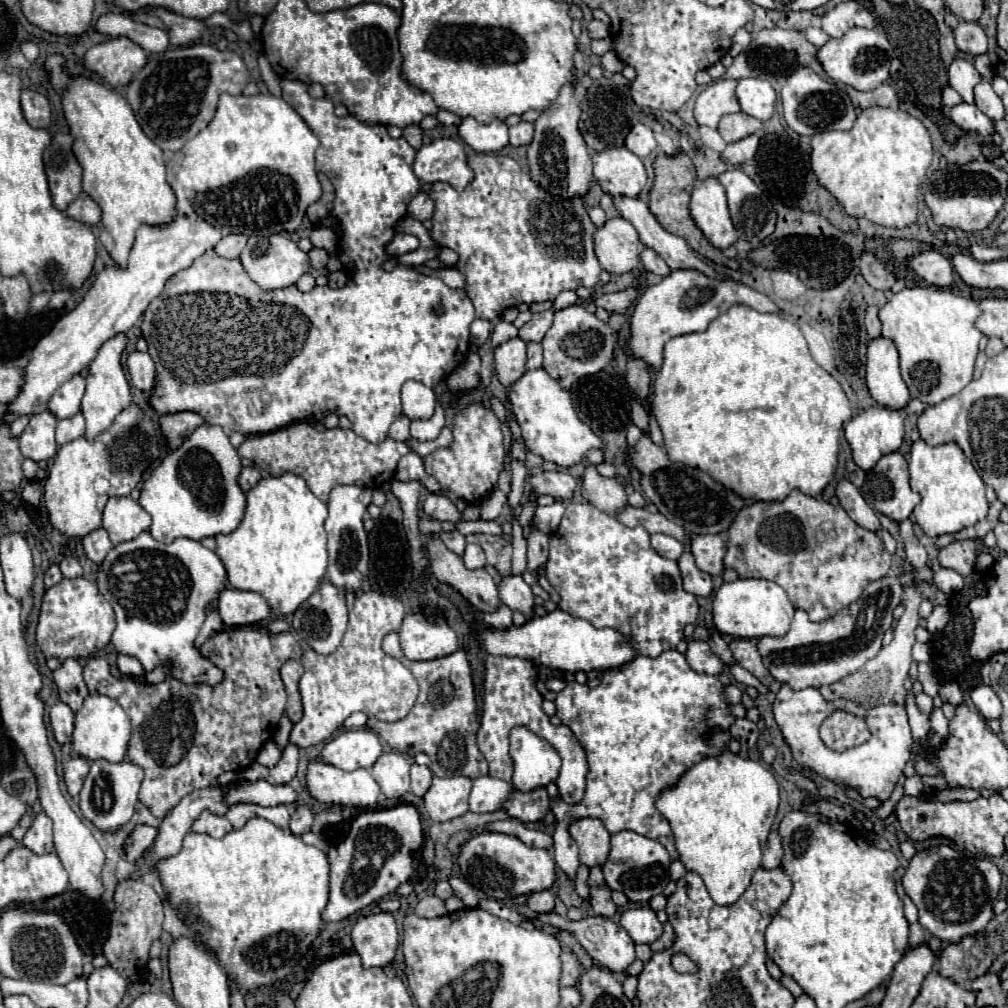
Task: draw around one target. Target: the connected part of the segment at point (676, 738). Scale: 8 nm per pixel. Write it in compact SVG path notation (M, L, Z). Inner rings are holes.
M671 649L655 659L637 657L623 669L605 671L599 687L579 685L575 681L567 683L567 687L557 695L555 705L557 705L557 717L563 721L563 725L567 725L575 733L577 741L581 743L587 755L587 765L589 765L585 795L579 803L565 805L561 799L557 799L557 793L549 789L549 793L553 795L551 807L557 817L557 829L553 833L555 841L553 849L557 865L569 877L575 877L579 867L579 855L577 855L577 845L569 835L569 827L573 821L583 817L603 817L603 825L609 833L619 833L629 829L643 837L657 839L663 847L667 847L669 855L677 859L671 827L667 819L657 811L655 801L661 795L661 791L677 785L679 777L689 767L695 765L695 757L699 763L705 757L713 757L727 751L727 745L731 741L729 727L735 723L735 715L731 715L731 703L725 701L725 689L719 677L695 673L687 665L685 655Z

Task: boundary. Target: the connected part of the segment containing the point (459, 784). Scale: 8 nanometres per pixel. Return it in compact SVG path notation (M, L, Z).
M433 777L423 801L433 821L449 821L469 811L471 781L467 777Z

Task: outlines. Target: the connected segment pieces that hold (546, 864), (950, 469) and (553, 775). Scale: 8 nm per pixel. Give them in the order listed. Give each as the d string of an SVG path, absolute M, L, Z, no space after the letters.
M477 833L459 851L459 867L473 887L481 889L497 901L505 901L517 895L529 895L543 889L551 889L555 883L555 861L545 849L527 847L517 837L503 833Z
M925 441L913 443L909 453L909 477L911 489L921 495L921 503L913 509L913 519L929 537L957 533L979 523L987 515L989 503L985 499L985 483L955 443L937 447L927 445Z
M525 727L511 731L511 757L515 763L513 785L519 791L533 791L555 781L561 769L559 753Z

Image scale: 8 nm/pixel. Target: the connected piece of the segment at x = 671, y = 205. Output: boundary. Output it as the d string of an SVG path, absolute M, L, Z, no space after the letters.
M683 151L675 153L675 155L657 155L653 161L653 169L655 169L655 181L649 191L649 211L655 215L655 219L661 223L661 227L677 237L683 237L691 249L695 249L703 257L711 259L713 263L725 265L731 269L739 269L739 263L735 259L725 257L719 249L715 249L713 245L707 243L707 239L703 237L703 233L697 229L695 221L689 215L689 199L691 199L693 181L695 181L695 165L691 163L691 159Z

